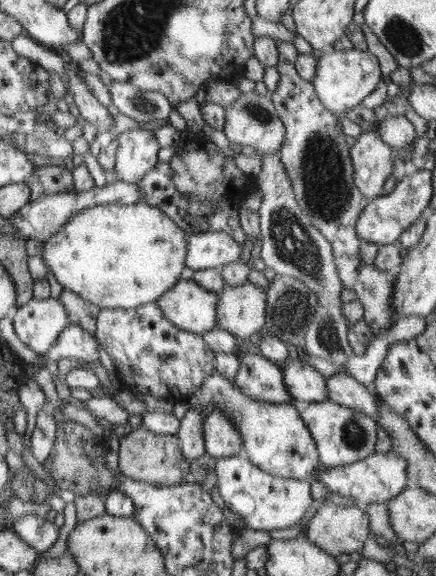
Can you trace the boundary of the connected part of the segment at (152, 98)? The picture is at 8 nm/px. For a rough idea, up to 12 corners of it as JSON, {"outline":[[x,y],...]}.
{"outline":[[112,80],[112,103],[136,122],[166,120],[174,107],[160,92]]}

